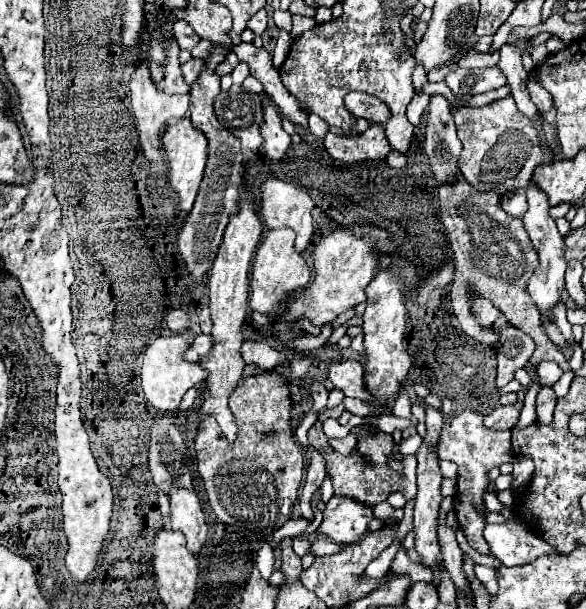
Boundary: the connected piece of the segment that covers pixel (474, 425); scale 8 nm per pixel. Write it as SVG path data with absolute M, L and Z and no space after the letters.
M461 412L457 416L447 416L439 440L439 458L451 460L459 466L457 474L457 494L455 494L455 514L457 522L465 532L467 542L481 554L489 554L487 542L483 540L483 528L485 518L475 510L475 504L483 510L483 494L489 486L487 470L499 467L504 463L513 462L514 456L511 450L511 432L495 432L483 426L483 414L479 412Z

